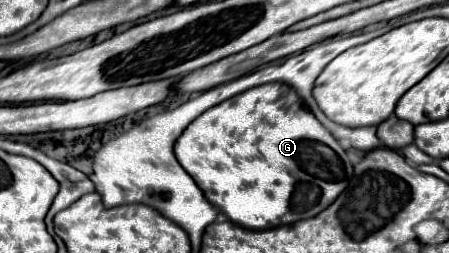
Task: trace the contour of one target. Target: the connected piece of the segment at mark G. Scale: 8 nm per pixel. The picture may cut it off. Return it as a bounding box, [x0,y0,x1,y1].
[174,84,352,230]

